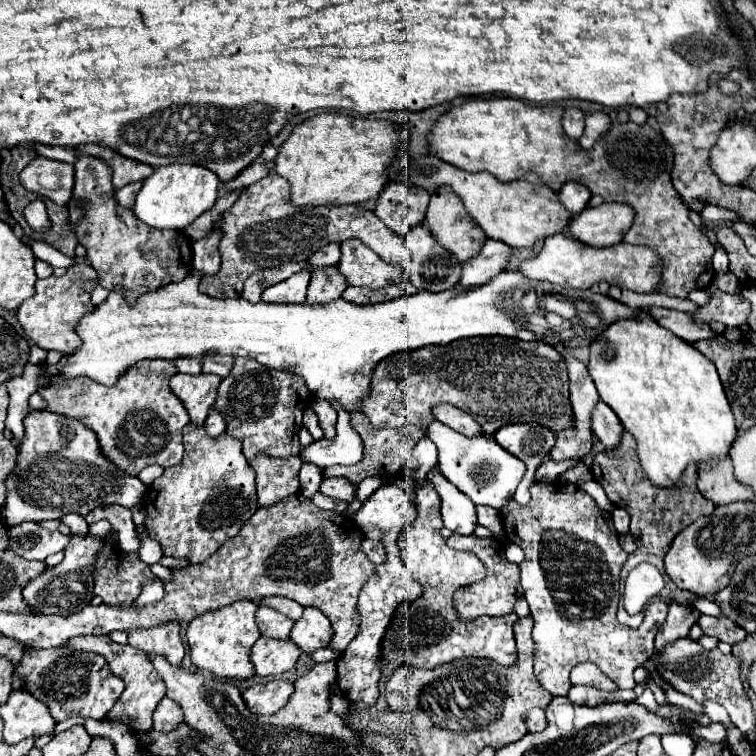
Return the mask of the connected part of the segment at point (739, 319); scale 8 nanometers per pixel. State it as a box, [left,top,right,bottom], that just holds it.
[695,280,749,328]

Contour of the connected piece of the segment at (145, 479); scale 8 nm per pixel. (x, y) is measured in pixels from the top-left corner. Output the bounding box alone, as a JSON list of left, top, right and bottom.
[139,466,163,486]

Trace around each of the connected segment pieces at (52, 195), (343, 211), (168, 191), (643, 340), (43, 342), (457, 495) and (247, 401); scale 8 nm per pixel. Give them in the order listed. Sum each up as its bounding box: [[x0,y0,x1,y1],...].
[[21,158,75,204],[199,172,411,298],[133,164,219,230],[589,314,737,488],[17,262,97,354],[427,468,477,534],[215,358,315,462]]

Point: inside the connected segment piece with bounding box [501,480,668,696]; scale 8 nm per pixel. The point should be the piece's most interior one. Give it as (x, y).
(570, 574)

